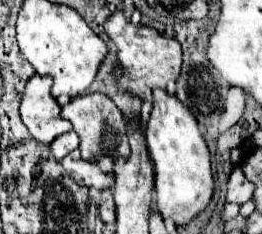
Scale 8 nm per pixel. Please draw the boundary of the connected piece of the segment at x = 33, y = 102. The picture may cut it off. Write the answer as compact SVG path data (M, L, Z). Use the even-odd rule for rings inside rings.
M33 75L25 87L21 101L21 119L35 141L51 143L55 137L71 131L71 123L61 119L61 107L51 95L53 81L43 75Z

